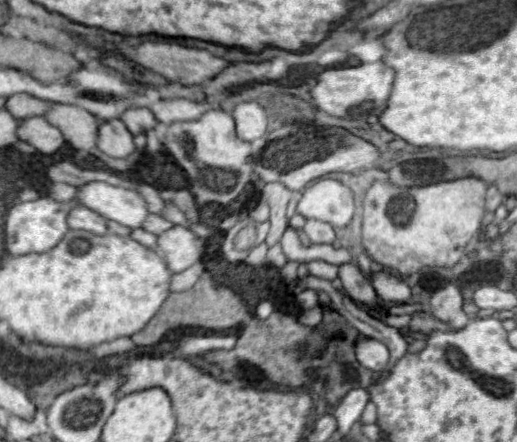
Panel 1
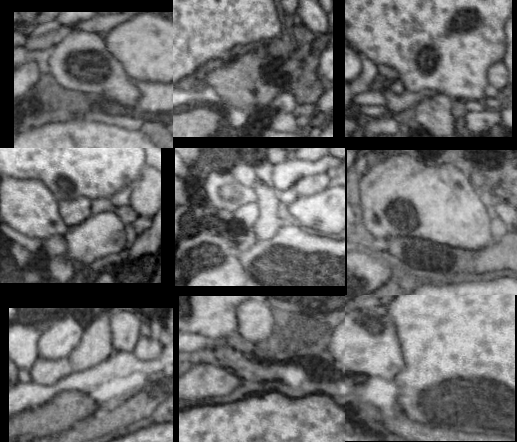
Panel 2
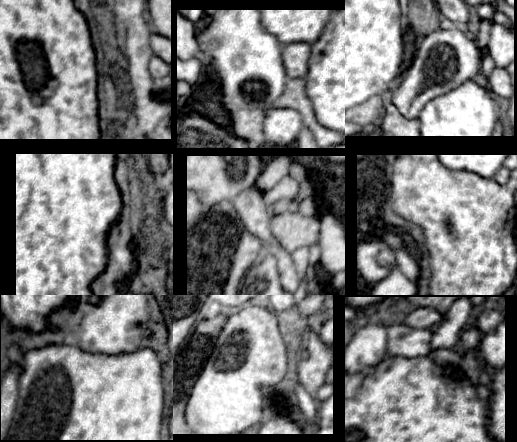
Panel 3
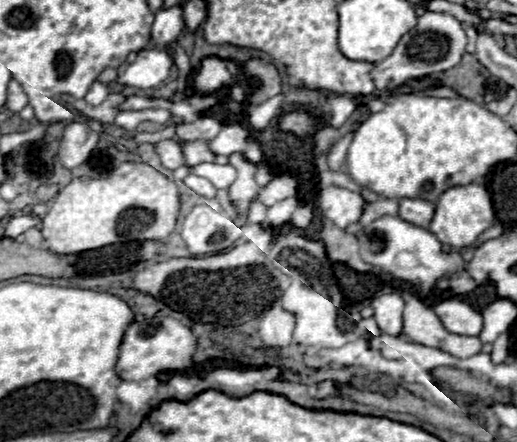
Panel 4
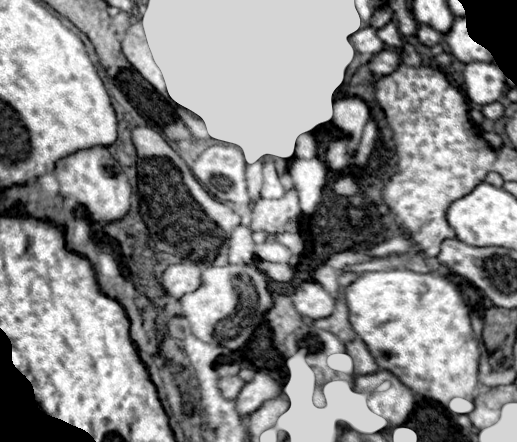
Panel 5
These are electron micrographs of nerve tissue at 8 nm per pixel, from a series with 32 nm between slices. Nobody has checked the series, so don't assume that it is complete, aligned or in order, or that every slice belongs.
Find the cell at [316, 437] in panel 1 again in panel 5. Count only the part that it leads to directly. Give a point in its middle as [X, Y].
[387, 61]

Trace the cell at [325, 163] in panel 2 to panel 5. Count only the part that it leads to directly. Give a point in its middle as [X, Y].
[272, 189]

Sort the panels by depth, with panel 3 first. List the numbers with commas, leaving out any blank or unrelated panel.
3, 5, 4, 2, 1

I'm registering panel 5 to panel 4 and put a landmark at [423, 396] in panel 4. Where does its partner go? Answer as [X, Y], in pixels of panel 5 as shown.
[205, 436]

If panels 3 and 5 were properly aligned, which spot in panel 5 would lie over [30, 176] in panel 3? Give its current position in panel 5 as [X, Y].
[64, 371]

